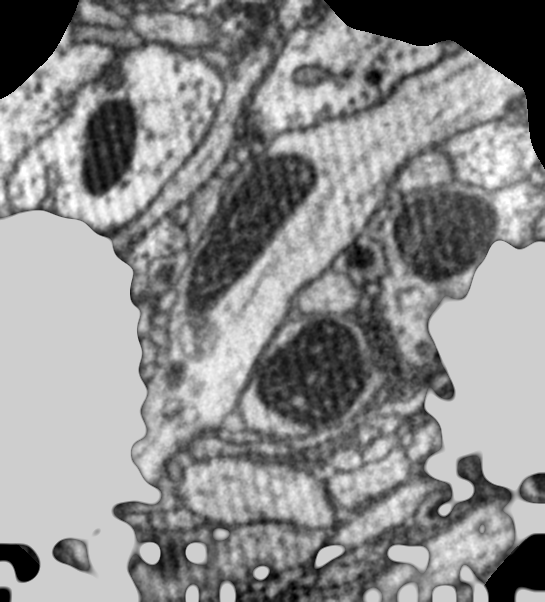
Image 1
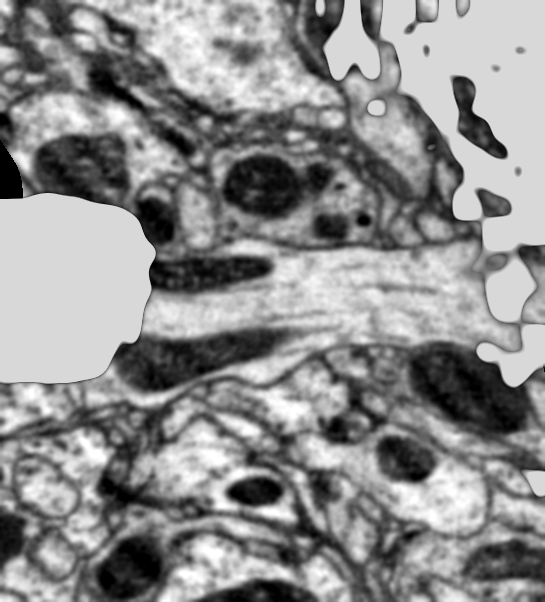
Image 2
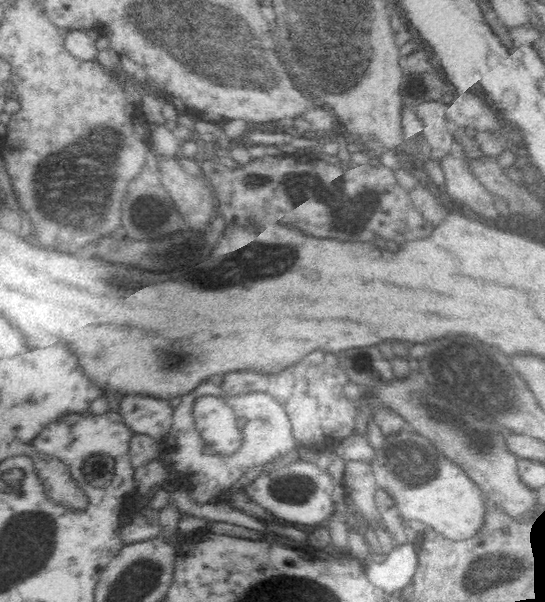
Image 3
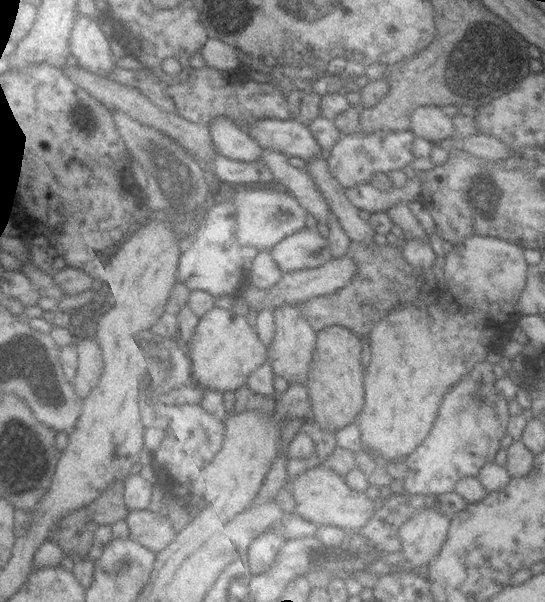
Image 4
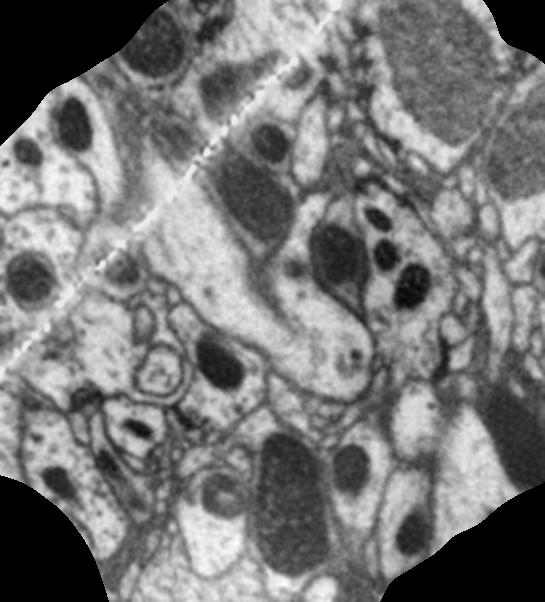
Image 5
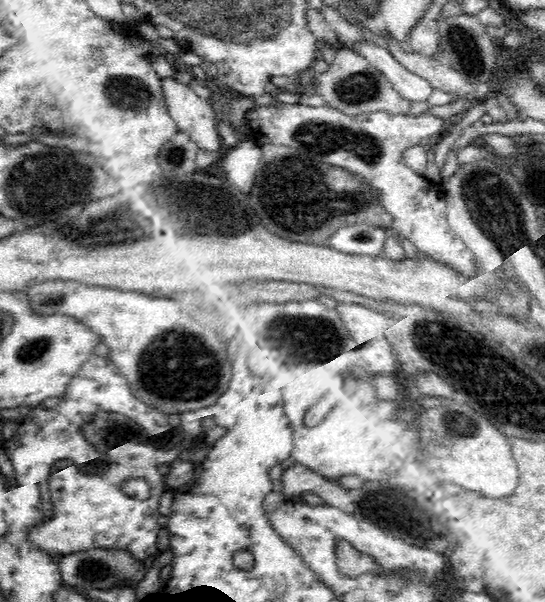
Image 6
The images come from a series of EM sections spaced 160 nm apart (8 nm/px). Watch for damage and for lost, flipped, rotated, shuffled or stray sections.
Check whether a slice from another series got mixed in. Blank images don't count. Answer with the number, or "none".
4

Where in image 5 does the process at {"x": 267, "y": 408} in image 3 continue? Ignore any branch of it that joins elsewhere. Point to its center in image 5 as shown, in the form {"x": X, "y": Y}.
{"x": 101, "y": 361}

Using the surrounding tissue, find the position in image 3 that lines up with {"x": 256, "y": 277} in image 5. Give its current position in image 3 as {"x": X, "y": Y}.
{"x": 254, "y": 291}

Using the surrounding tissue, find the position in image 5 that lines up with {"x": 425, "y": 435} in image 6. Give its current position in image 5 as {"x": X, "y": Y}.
{"x": 191, "y": 483}

